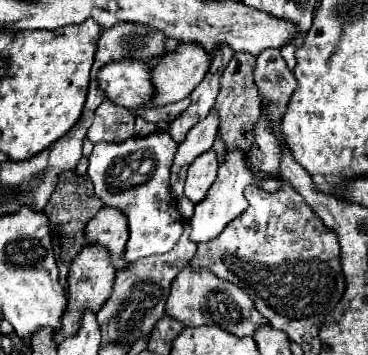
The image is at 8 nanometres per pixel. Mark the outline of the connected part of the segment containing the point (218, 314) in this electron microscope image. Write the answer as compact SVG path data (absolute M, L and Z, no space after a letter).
M188 265L172 281L172 291L166 303L166 315L182 321L186 327L216 325L236 337L254 335L260 325L268 323L256 311L252 299L244 295L244 291L240 291L240 287L212 275L212 271L192 271Z

